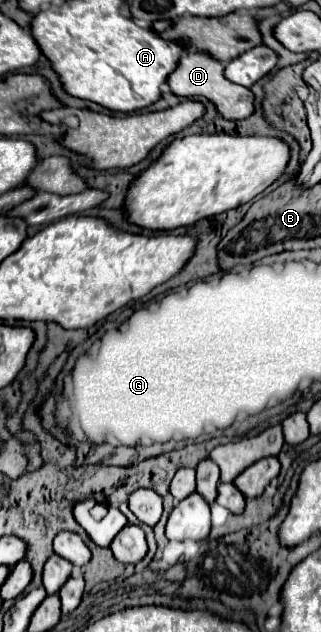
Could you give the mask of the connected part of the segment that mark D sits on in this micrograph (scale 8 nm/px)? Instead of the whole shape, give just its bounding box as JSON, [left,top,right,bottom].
[168,52,254,120]

